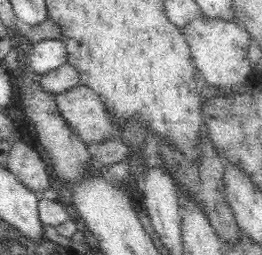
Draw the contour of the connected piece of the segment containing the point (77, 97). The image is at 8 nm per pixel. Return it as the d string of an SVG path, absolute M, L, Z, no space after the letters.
M79 85L75 88L70 88L70 90L56 95L55 102L58 105L58 109L60 109L60 113L62 113L62 117L66 119L70 130L76 133L82 139L82 142L86 144L99 143L118 137L117 118L106 110L106 105L103 104L100 96L88 86Z

